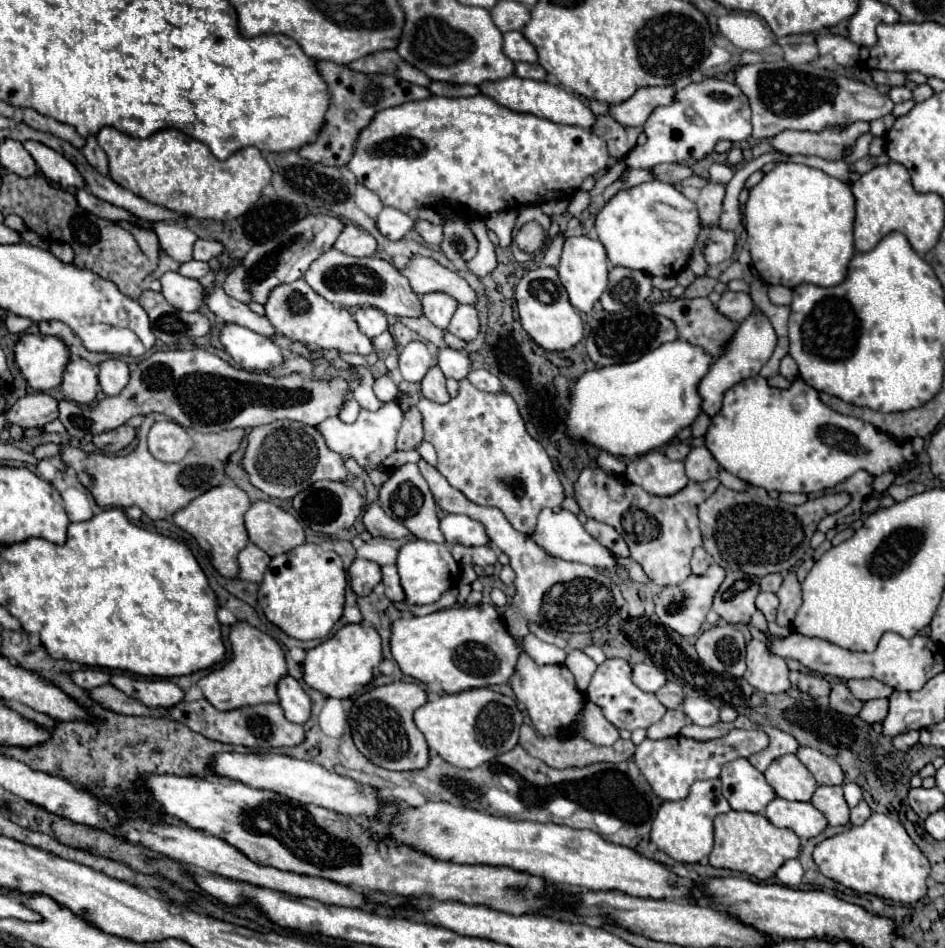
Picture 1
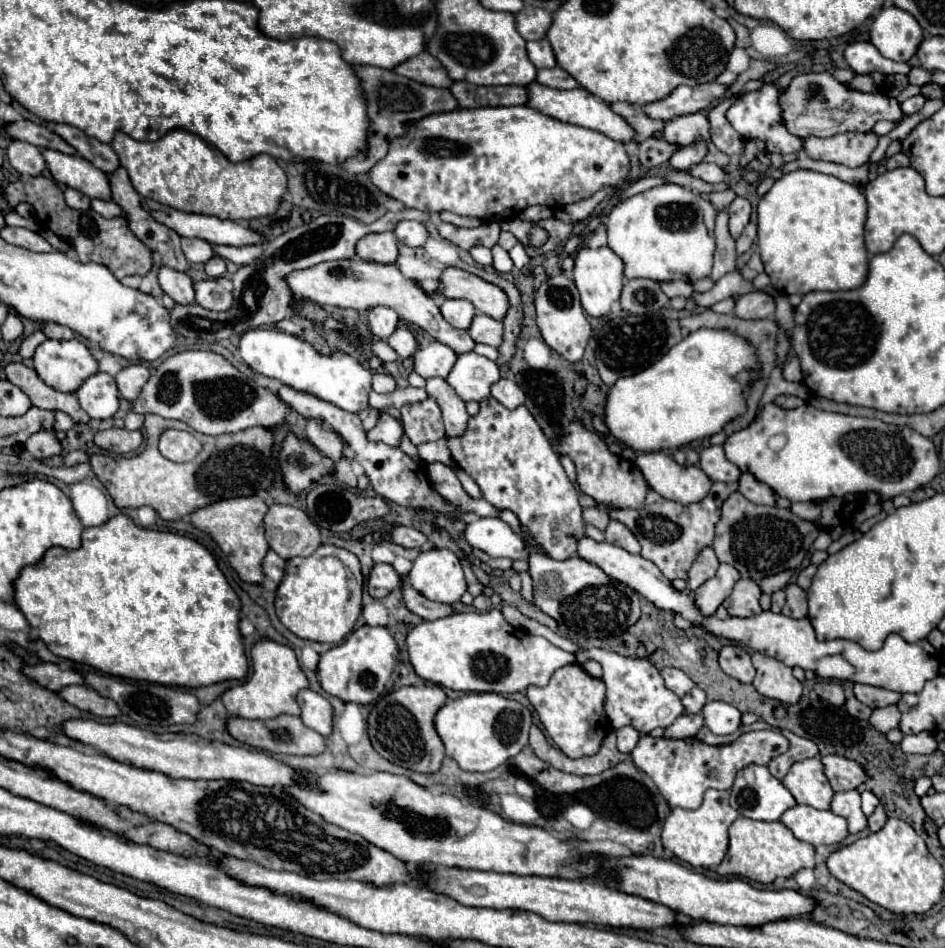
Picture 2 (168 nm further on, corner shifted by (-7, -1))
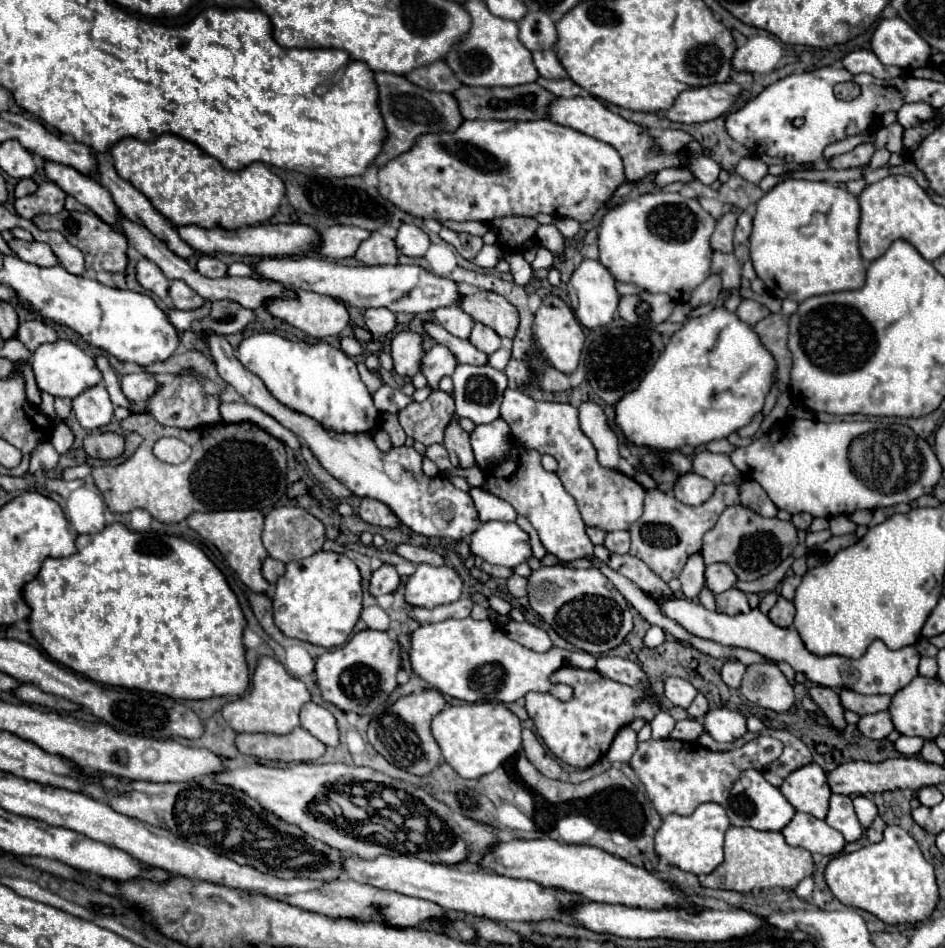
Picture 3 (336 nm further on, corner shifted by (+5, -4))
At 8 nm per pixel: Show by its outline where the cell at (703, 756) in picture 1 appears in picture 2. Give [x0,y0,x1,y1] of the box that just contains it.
[631,729,789,809]

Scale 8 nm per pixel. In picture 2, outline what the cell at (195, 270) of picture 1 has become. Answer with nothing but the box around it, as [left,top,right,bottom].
[205,255,227,277]

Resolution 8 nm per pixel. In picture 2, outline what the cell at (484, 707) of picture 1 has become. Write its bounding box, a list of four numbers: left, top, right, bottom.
[435,693,531,771]

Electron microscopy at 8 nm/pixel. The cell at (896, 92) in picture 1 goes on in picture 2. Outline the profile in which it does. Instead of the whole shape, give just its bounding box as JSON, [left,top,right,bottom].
[901,95,925,117]

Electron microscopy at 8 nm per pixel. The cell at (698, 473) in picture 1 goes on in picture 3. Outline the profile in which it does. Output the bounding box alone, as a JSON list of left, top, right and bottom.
[693,450,741,484]

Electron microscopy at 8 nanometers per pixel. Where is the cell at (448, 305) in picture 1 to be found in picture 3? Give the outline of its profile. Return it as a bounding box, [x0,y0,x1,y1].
[433,304,473,338]

